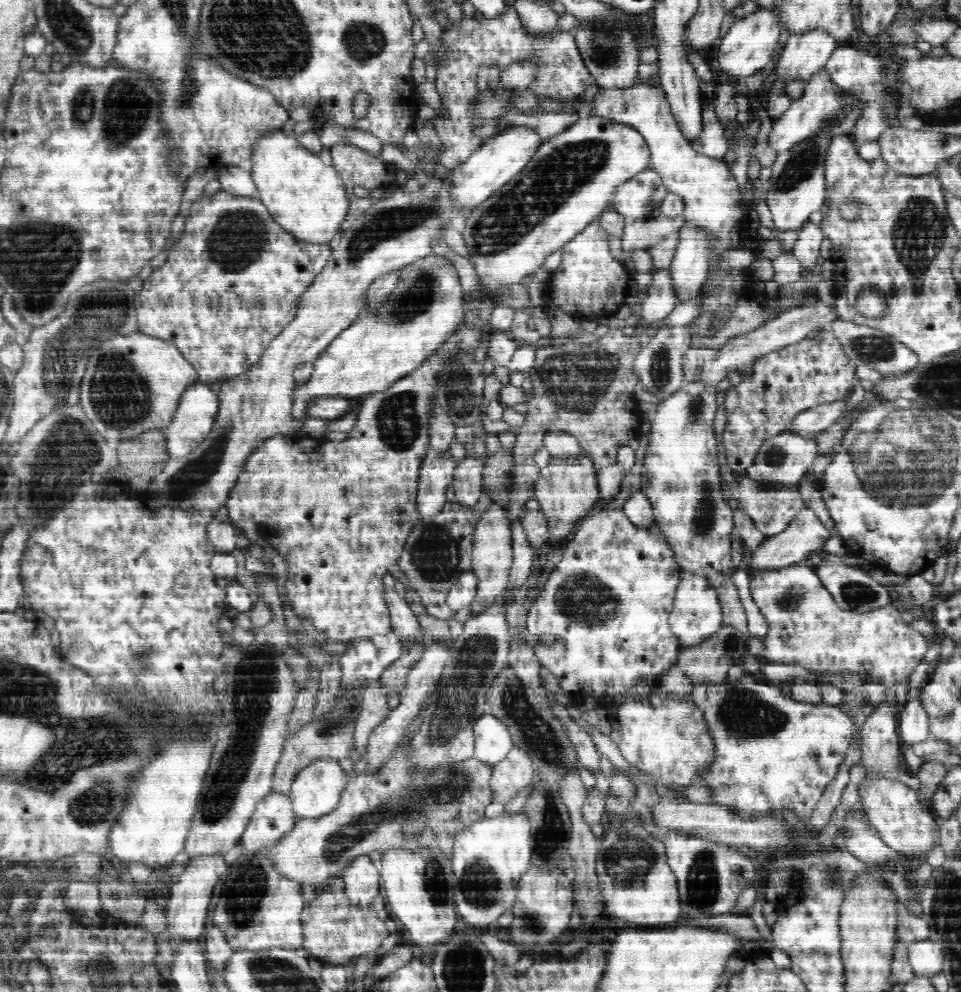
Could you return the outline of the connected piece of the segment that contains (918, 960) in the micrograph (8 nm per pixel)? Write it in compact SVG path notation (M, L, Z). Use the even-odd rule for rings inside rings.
M932 939L918 940L908 947L908 958L916 976L929 976L943 972L943 952L937 942Z

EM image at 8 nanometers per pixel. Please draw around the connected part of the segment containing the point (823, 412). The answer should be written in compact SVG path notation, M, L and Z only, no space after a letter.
M847 399L819 404L798 412L790 424L788 431L802 437L814 437L824 428L832 426L848 408Z

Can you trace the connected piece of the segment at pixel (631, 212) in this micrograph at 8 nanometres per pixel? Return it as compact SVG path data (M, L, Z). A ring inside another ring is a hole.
M646 168L617 188L611 205L626 221L643 219L656 213L668 194L660 174Z

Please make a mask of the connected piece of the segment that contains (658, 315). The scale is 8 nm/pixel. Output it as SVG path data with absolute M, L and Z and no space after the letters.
M670 269L653 270L642 305L642 326L666 319L677 306L674 285L670 280Z

